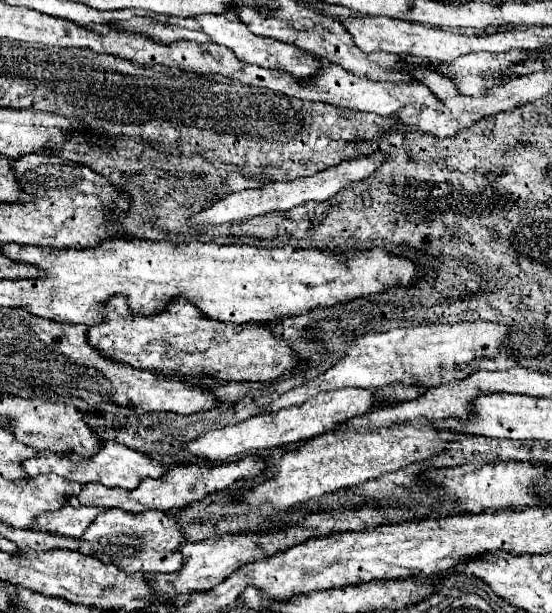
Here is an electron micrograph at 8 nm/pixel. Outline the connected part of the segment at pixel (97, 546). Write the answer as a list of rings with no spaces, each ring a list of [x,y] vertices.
[[[104,509],[80,537],[80,553],[112,563],[124,573],[172,573],[182,565],[180,545],[184,535],[176,519],[162,511],[128,513],[122,509]]]

